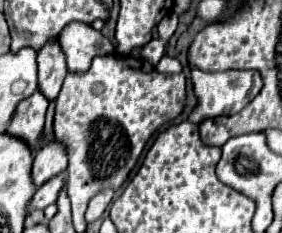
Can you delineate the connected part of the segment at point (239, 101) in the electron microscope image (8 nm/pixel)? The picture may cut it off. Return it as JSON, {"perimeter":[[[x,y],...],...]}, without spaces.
{"perimeter":[[[192,67],[192,83],[194,83],[194,93],[198,99],[196,109],[190,115],[192,123],[202,123],[204,119],[210,117],[222,117],[222,115],[234,115],[242,111],[262,89],[262,77],[258,71],[224,71],[224,73],[204,73],[200,69]]]}

